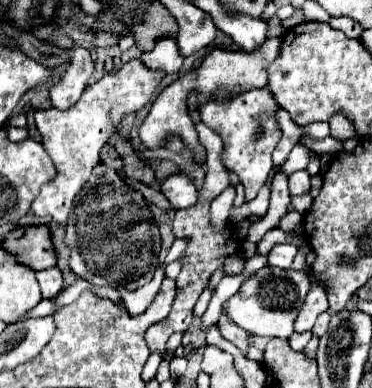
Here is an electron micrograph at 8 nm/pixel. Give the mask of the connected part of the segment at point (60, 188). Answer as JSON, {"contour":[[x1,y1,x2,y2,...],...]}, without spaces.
{"contour":[[128,61,120,71,108,73,94,85,88,85,78,99,78,103,66,111,60,109,40,109,36,111,36,127,42,135,42,145,50,159,54,161,58,175,46,183,40,195,32,203,34,215,50,215,58,223,66,223,74,197,80,187,88,181,96,163,100,163,100,149,116,133,116,125,124,115,142,109,142,105,154,95,156,87,164,79,164,71,152,71,144,67,142,61]]}

